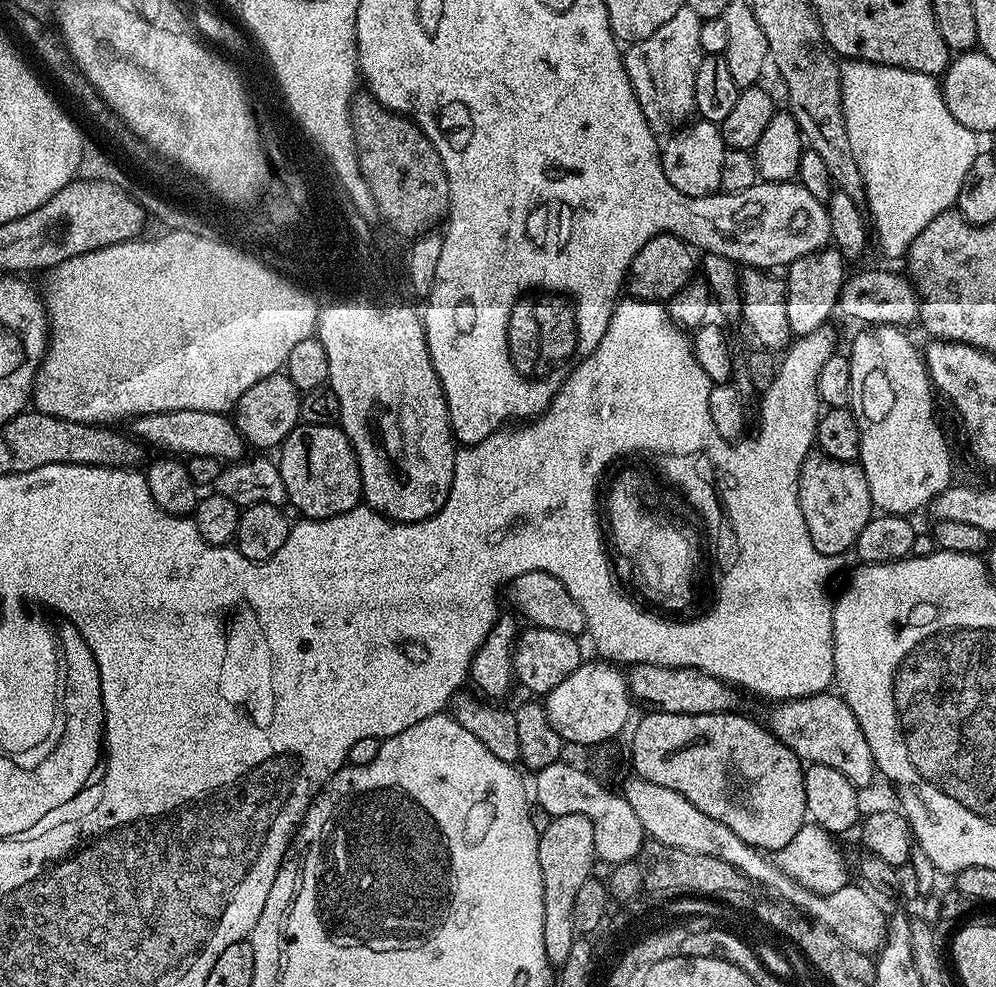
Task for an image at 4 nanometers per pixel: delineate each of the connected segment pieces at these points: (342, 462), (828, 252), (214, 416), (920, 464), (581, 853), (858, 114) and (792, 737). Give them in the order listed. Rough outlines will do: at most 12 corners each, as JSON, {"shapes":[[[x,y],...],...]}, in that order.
{"shapes":[[[303,422],[278,449],[287,503],[329,520],[362,500],[336,424]],[[820,248],[787,265],[793,337],[833,319],[844,255]],[[225,413],[137,416],[131,435],[177,457],[236,462],[246,445]],[[891,324],[846,349],[859,465],[880,510],[953,483],[919,347]],[[582,814],[540,833],[542,943],[562,965],[578,939],[574,898],[598,860]],[[850,60],[866,212],[903,257],[955,205],[977,133],[937,77]],[[835,691],[782,700],[770,730],[801,762],[858,790],[877,775]]]}

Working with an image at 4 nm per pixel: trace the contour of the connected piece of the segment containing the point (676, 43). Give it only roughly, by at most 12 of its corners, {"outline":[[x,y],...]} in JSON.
{"outline":[[694,10],[627,45],[624,69],[657,134],[696,112],[705,58]]}

